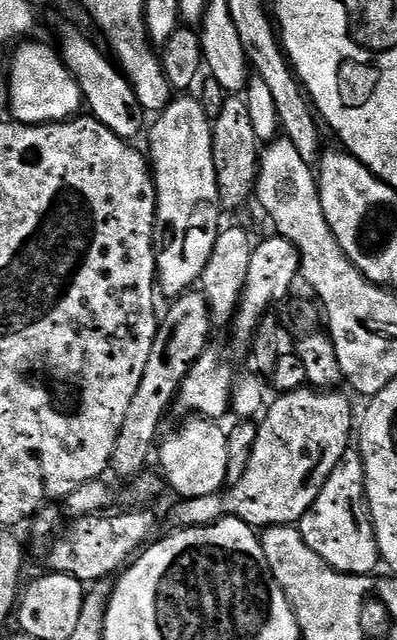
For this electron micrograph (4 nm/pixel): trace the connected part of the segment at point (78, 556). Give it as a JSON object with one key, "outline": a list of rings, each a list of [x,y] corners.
{"outline":[[[131,511],[131,514],[119,513],[116,517],[111,515],[92,515],[89,517],[76,517],[71,526],[56,539],[47,553],[46,568],[53,573],[64,573],[76,577],[84,583],[94,583],[110,578],[110,573],[118,574],[152,540],[151,532],[155,529],[155,517],[151,511]]]}

